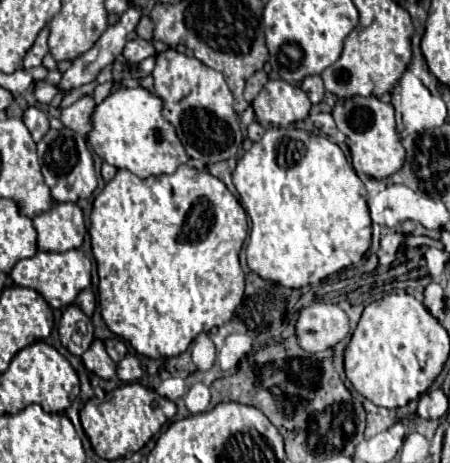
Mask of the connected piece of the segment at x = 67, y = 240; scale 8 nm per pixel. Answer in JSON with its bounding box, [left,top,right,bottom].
[32,203,84,251]

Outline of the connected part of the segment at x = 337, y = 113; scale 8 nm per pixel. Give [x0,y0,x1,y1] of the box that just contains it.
[332,97,404,179]

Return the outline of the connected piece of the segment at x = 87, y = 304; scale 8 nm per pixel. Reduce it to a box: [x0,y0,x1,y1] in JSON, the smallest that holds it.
[74,289,96,317]

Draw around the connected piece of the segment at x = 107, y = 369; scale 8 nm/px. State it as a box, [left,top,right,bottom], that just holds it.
[82,339,116,379]

